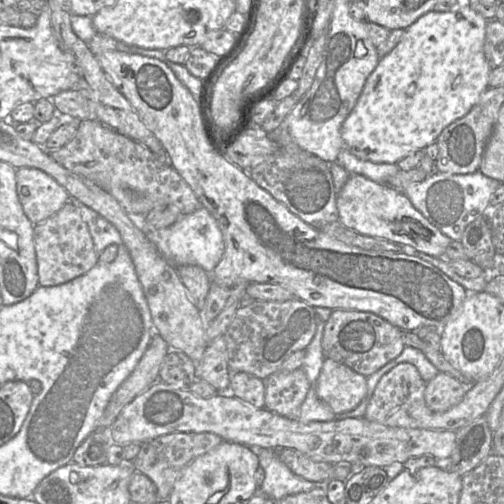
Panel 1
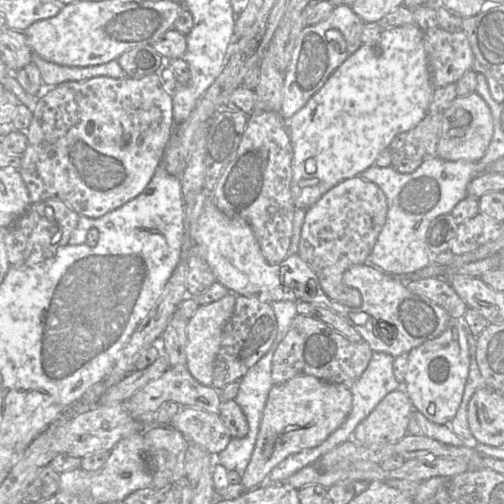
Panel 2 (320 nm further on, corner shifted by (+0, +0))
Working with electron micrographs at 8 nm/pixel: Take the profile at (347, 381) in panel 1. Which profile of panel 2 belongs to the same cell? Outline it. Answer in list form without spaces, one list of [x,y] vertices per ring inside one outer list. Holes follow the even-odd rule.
[[[298,375],[274,385],[263,410],[251,459],[241,476],[243,489],[248,491],[267,482],[271,470],[291,454],[322,444],[341,426],[351,409],[352,393],[343,384]]]

